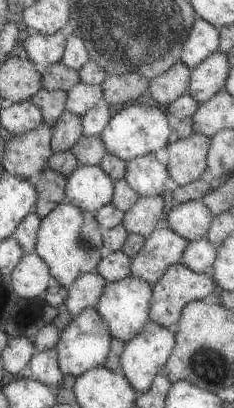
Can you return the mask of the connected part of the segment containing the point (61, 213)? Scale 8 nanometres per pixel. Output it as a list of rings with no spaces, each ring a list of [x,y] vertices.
[[[67,202],[54,206],[38,226],[34,253],[47,265],[50,276],[64,287],[68,287],[80,274],[93,271],[104,254],[102,231],[94,213]]]

